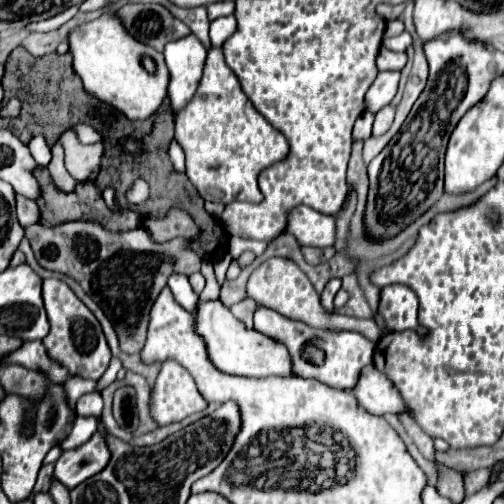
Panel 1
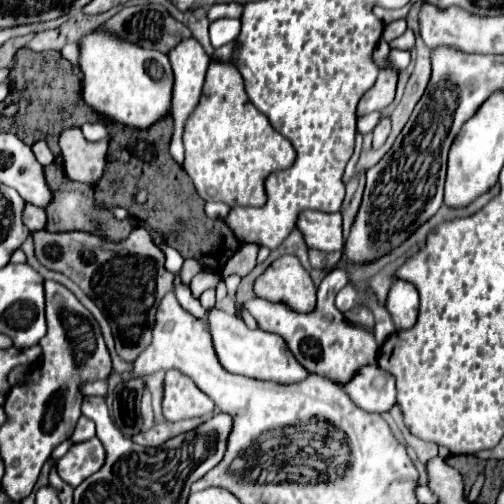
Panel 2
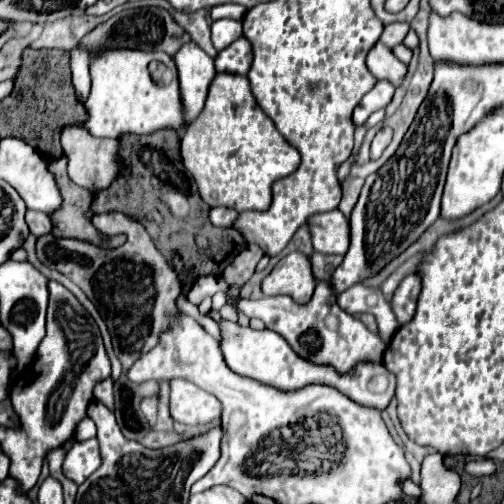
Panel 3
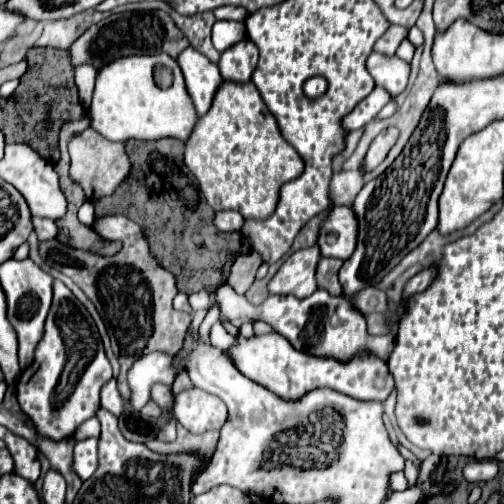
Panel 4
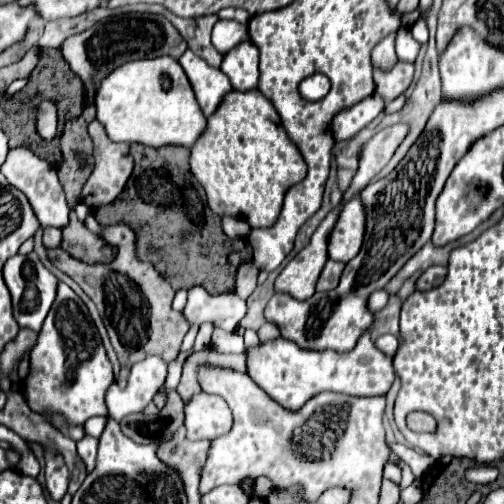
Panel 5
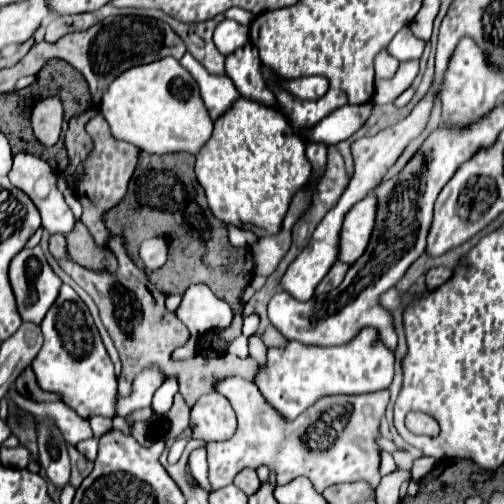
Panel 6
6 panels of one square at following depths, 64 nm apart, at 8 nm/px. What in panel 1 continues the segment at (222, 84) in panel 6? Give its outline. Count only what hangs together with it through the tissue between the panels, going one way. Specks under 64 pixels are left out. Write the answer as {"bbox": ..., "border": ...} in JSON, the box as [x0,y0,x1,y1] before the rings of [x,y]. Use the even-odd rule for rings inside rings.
{"bbox":[164,34,206,172],"border":[[[190,34],[168,44],[164,54],[170,70],[168,98],[172,104],[172,112],[176,114],[196,94],[206,62],[206,48],[200,44],[200,40],[196,40],[196,36]],[[172,140],[170,144],[170,160],[178,172],[184,172],[184,152],[176,140]]]}

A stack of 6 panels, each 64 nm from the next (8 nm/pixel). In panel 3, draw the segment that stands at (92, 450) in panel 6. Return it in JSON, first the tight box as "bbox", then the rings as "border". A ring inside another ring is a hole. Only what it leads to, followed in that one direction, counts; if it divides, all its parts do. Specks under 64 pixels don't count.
{"bbox":[64,440,100,484],"border":[[[84,440],[74,442],[66,460],[64,460],[64,474],[72,478],[76,484],[82,484],[92,472],[96,472],[100,466],[100,452],[98,452],[98,440]]]}

